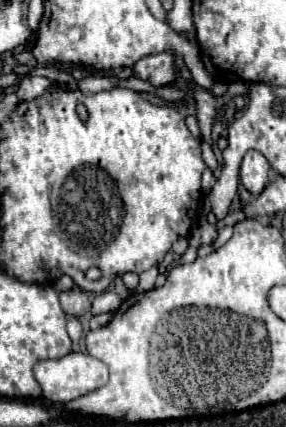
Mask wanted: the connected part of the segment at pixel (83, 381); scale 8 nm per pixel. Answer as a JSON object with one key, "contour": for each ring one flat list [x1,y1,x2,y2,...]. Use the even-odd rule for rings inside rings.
{"contour":[[71,351,61,359,43,359,37,361,33,367,35,379,43,389,43,397,51,403,69,403,81,395,87,395,99,387,103,387,109,379,109,369,103,361,91,357,89,353]]}

